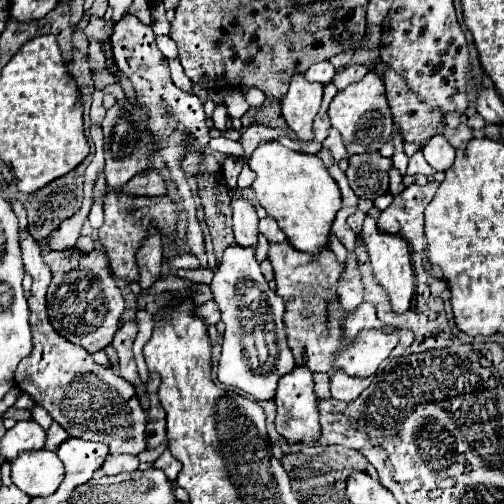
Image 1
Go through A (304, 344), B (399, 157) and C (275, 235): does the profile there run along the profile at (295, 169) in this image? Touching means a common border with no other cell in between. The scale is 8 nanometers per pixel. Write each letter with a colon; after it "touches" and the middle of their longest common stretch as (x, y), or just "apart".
A: touches (305, 251)
B: apart
C: touches (279, 226)

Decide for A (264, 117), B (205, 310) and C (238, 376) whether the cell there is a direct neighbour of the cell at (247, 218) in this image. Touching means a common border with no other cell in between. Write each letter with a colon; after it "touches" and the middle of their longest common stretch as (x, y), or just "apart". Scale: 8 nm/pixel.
A: apart
B: apart
C: touches (244, 246)

